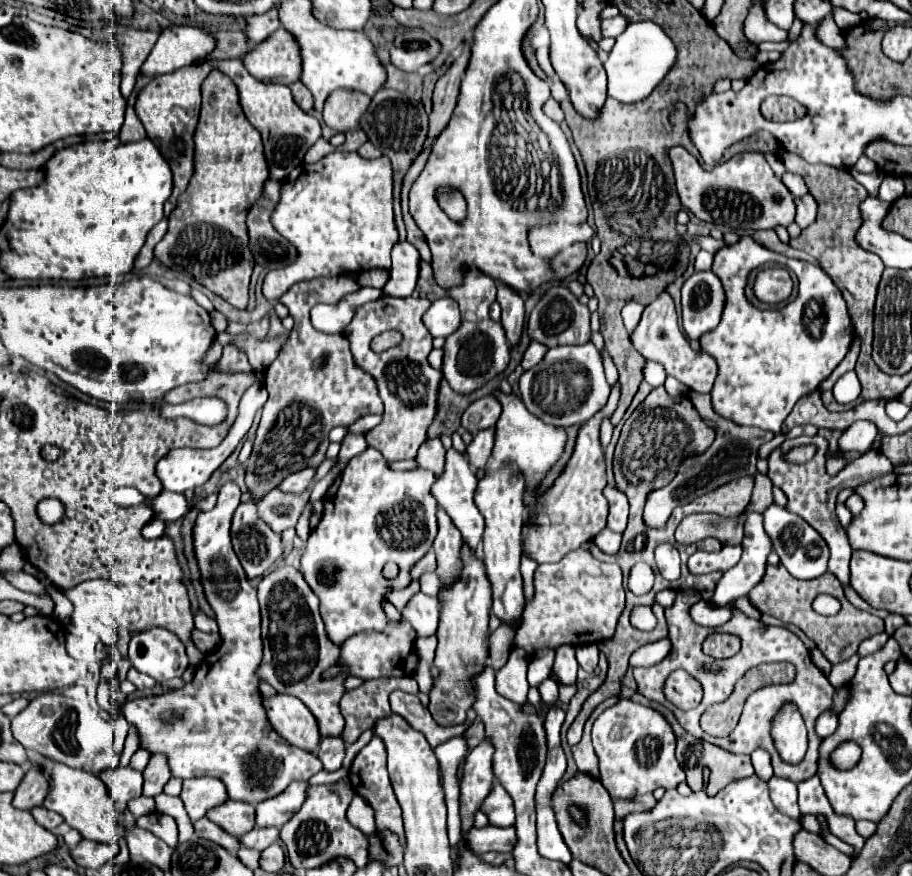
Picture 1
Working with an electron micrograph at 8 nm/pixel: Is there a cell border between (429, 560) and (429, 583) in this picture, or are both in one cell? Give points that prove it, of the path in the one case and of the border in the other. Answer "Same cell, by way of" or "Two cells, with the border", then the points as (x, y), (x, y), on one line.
Two cells, with the border (418, 581), (420, 579), (420, 576), (423, 576), (425, 573), (435, 573)

